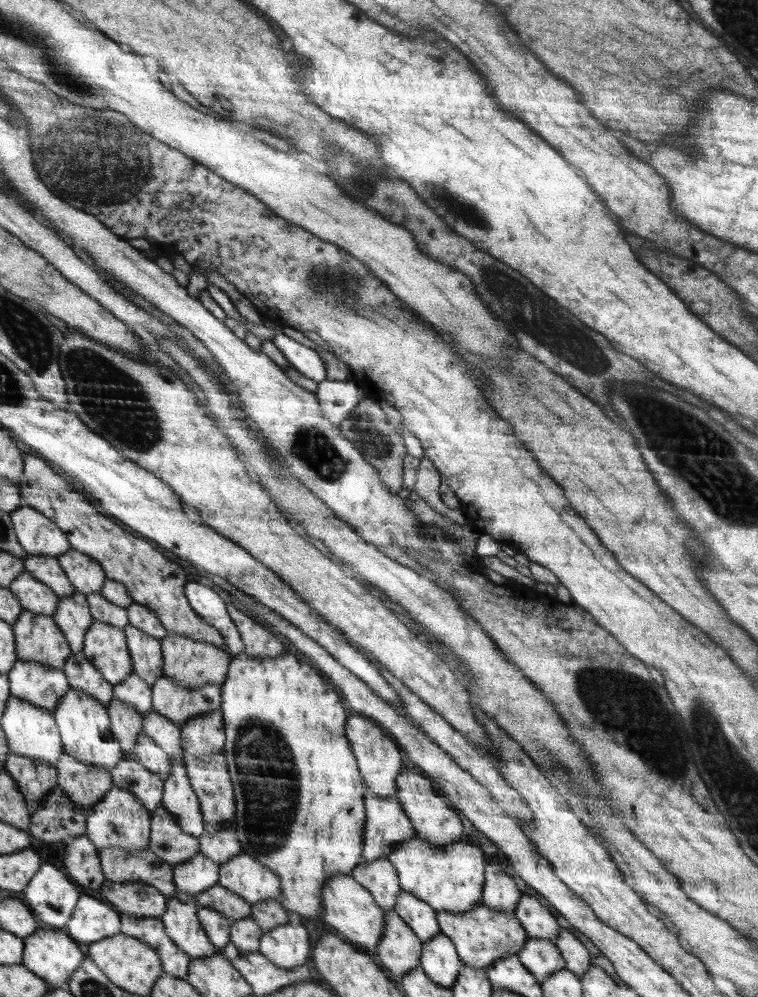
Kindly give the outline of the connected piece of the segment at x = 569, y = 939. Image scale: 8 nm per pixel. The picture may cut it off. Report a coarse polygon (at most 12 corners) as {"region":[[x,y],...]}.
{"region":[[561,928],[554,943],[566,967],[581,977],[590,954],[579,939]]}

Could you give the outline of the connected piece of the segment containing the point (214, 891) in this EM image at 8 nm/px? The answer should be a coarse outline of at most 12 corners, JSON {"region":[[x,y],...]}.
{"region":[[218,884],[200,891],[197,904],[230,924],[251,915],[250,904]]}

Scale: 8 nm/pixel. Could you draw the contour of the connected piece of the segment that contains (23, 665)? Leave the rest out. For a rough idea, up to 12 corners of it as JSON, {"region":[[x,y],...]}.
{"region":[[20,660],[12,696],[48,709],[71,688],[63,670]]}

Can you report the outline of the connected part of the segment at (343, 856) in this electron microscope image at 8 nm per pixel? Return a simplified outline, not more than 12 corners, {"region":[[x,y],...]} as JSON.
{"region":[[294,654],[222,684],[241,851],[323,915],[363,860],[346,712]]}

